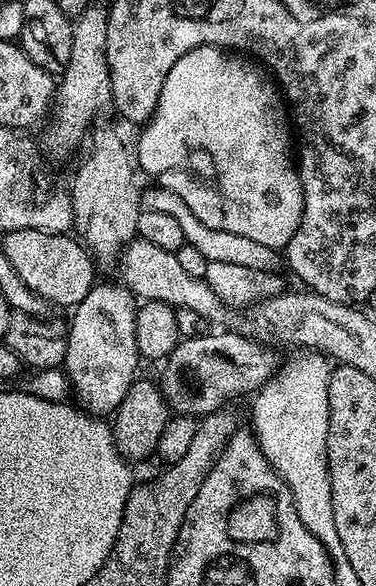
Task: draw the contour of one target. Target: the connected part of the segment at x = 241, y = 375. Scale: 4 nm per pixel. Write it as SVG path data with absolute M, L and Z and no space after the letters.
M206 333L203 337L186 337L179 340L178 346L165 358L160 388L166 396L166 403L175 414L201 419L208 413L217 413L225 401L238 397L241 393L261 389L280 367L280 357L256 341L249 341L242 333Z

